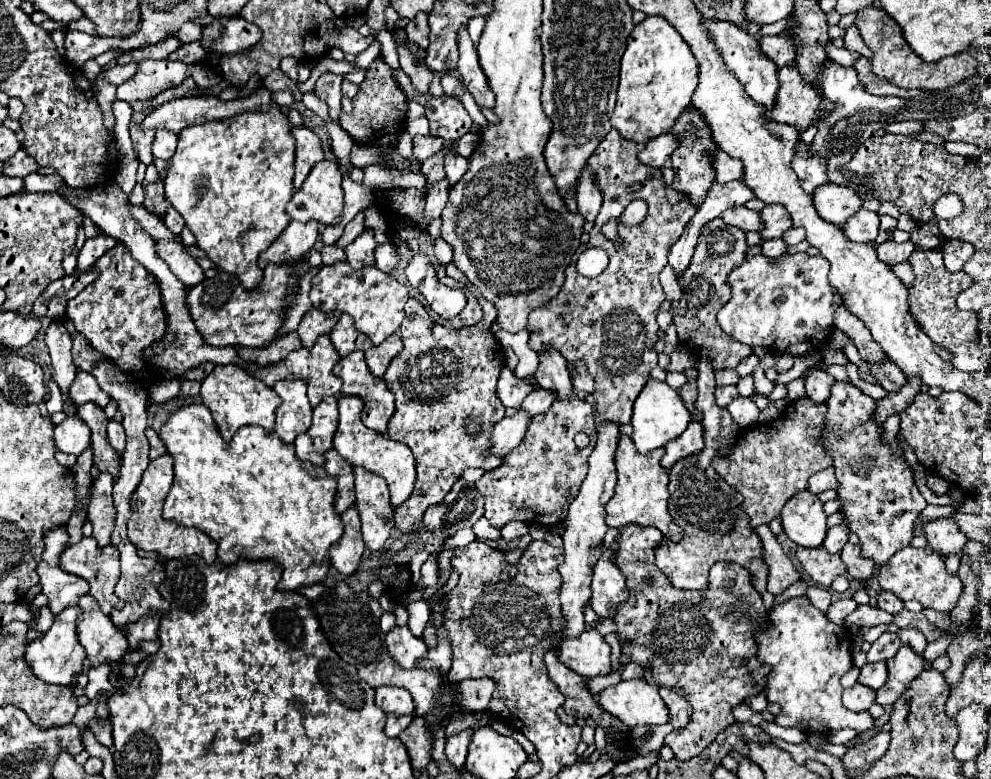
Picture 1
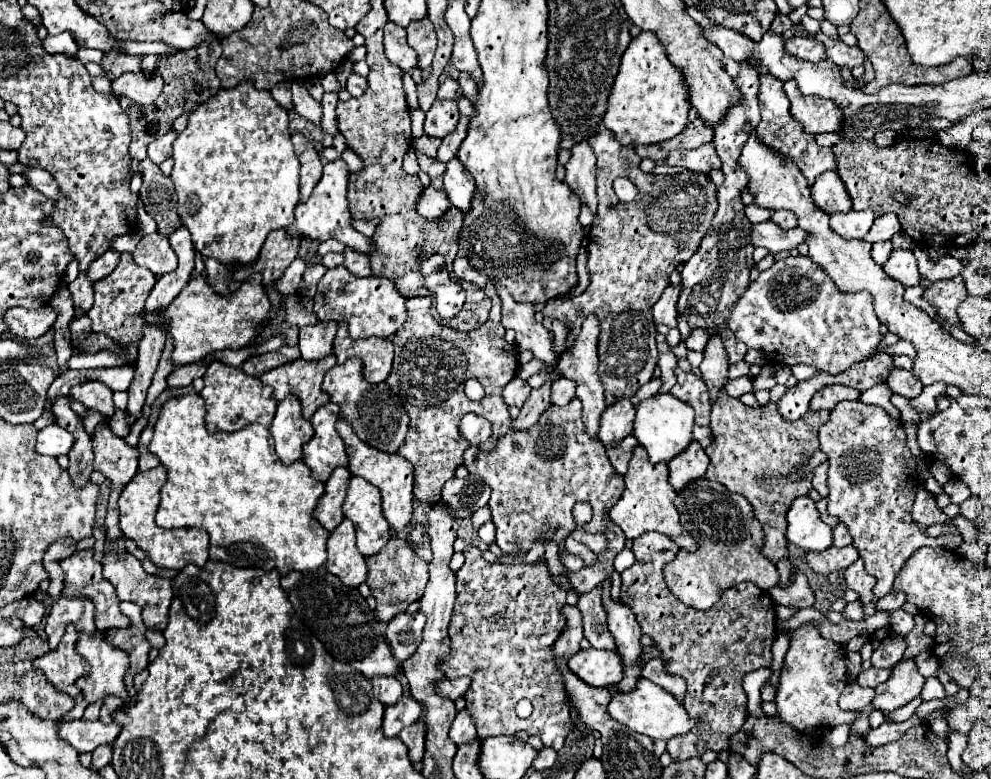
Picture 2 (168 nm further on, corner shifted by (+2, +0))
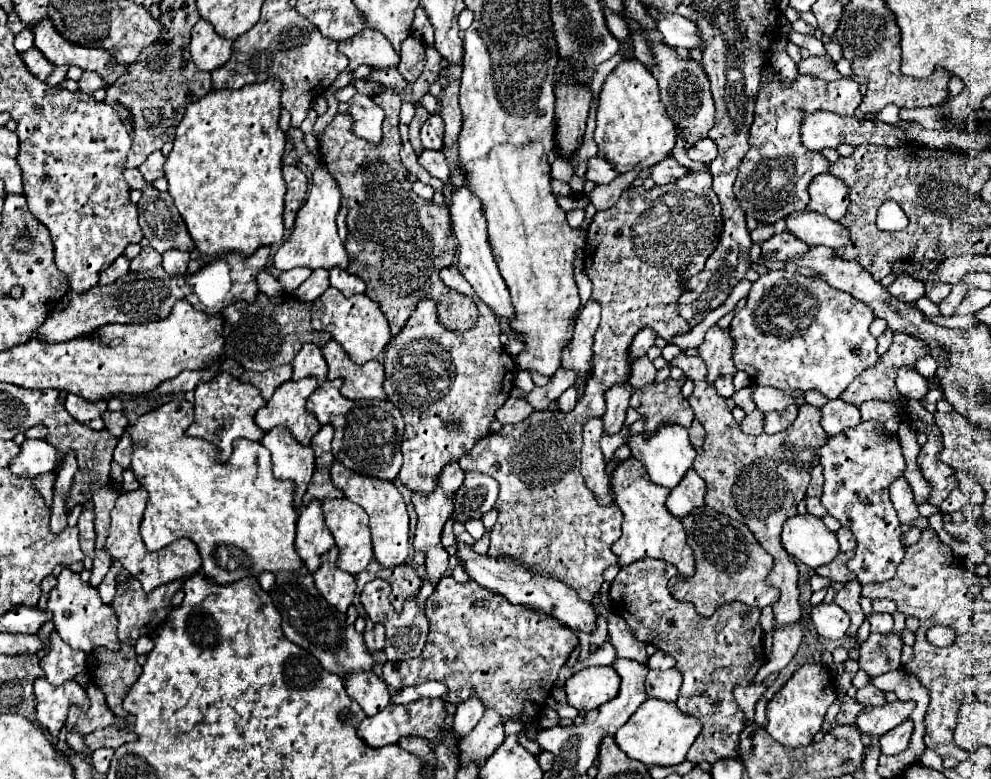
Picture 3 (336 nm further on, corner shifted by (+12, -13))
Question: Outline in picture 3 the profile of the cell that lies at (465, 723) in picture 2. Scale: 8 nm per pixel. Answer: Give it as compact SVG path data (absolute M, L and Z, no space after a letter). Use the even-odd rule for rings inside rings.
M466 700L464 704L458 706L456 714L454 714L454 736L462 738L466 736L484 716L484 706L480 704L480 700Z

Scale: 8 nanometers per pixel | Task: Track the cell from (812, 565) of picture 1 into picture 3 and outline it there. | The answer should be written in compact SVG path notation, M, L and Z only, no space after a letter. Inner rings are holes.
M840 552L828 566L820 566L820 568L816 568L816 574L818 576L824 576L824 578L828 578L828 580L832 580L832 582L848 582L848 580L854 580L854 576L852 576L852 572L848 570L848 566L846 566L846 562L852 558L852 552Z

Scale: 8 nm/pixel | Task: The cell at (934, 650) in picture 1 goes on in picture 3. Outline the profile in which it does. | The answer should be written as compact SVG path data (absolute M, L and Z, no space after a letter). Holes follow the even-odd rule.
M904 720L896 728L886 732L884 736L880 736L880 752L886 754L886 756L900 754L902 750L908 748L908 740L910 740L912 732L914 732L914 722L912 720Z

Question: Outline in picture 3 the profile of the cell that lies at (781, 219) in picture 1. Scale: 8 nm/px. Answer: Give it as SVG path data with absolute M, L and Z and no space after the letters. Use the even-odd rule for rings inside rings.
M782 230L780 234L774 234L772 238L762 242L762 256L768 260L782 260L788 264L790 256L804 252L804 248L808 248L808 244L792 236L788 230Z

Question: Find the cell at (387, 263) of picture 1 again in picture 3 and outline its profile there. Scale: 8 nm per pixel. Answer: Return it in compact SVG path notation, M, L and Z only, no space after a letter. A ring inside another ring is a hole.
M318 164L318 168L312 172L312 190L308 192L304 206L298 210L290 238L280 246L272 264L278 270L290 270L296 266L308 266L312 270L316 268L330 270L334 266L348 268L348 254L336 232L338 210L340 210L340 190L336 188L336 182L332 180L328 168L324 164Z

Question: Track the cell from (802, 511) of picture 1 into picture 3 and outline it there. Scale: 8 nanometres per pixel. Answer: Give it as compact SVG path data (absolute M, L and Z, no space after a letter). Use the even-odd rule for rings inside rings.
M798 514L784 522L782 546L794 560L808 568L824 566L838 554L834 532L828 532L822 520L810 514Z

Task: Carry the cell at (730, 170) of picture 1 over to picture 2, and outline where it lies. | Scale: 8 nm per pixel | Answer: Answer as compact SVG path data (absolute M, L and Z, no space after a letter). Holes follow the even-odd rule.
M712 143L702 145L698 149L690 149L690 151L688 149L672 151L664 163L672 165L672 167L684 167L690 171L702 171L702 173L710 173L712 169L722 167Z

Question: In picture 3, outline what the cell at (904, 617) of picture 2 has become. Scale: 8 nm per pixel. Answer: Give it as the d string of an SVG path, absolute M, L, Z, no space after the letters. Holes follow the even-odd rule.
M872 614L868 620L870 620L870 632L880 632L880 634L892 632L894 622L890 614Z

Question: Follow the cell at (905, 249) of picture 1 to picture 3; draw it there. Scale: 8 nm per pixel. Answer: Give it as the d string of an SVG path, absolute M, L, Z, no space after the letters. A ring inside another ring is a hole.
M898 274L896 280L888 286L888 294L894 296L896 300L902 302L916 302L918 298L924 296L924 282L916 280L910 274Z

